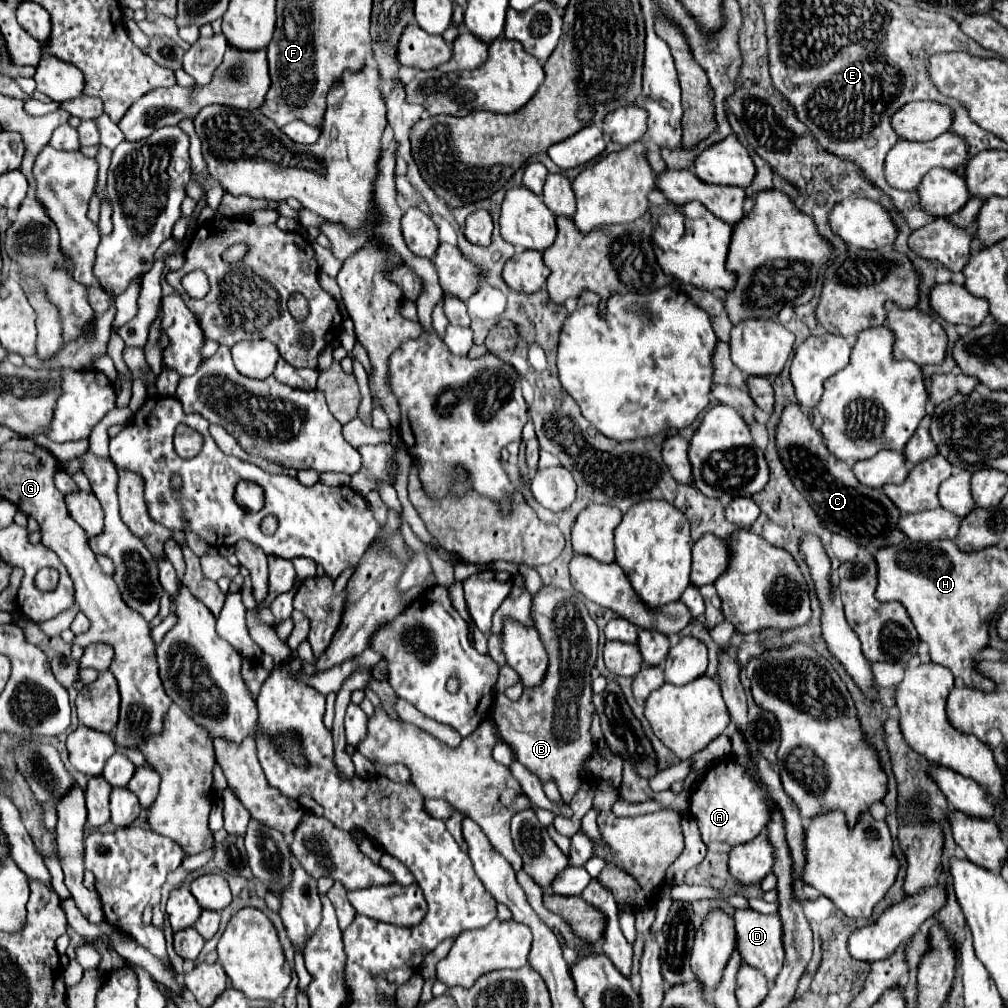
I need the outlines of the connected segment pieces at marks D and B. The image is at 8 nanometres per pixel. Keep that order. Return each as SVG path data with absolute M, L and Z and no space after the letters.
M737 909L735 915L735 931L737 931L737 949L743 957L743 961L759 971L769 979L769 983L775 981L783 967L785 951L783 951L783 929L779 915L763 915L751 909Z
M543 585L543 589L539 589L539 593L533 599L533 609L531 609L531 619L541 635L541 641L545 643L547 655L549 655L549 669L541 681L541 685L525 689L519 701L511 701L505 695L495 695L495 705L491 709L491 715L499 727L501 739L507 743L513 743L513 749L519 757L519 761L529 769L535 771L535 775L541 781L547 779L555 779L559 793L563 797L563 803L569 803L577 791L577 787L583 781L583 761L585 757L593 751L593 739L589 733L591 727L591 719L595 713L593 707L593 691L591 691L591 669L595 667L595 659L597 659L597 639L599 639L599 631L597 631L597 623L591 619L585 603L583 603L583 595L575 593L575 591L563 591L563 589L555 589L551 585Z

